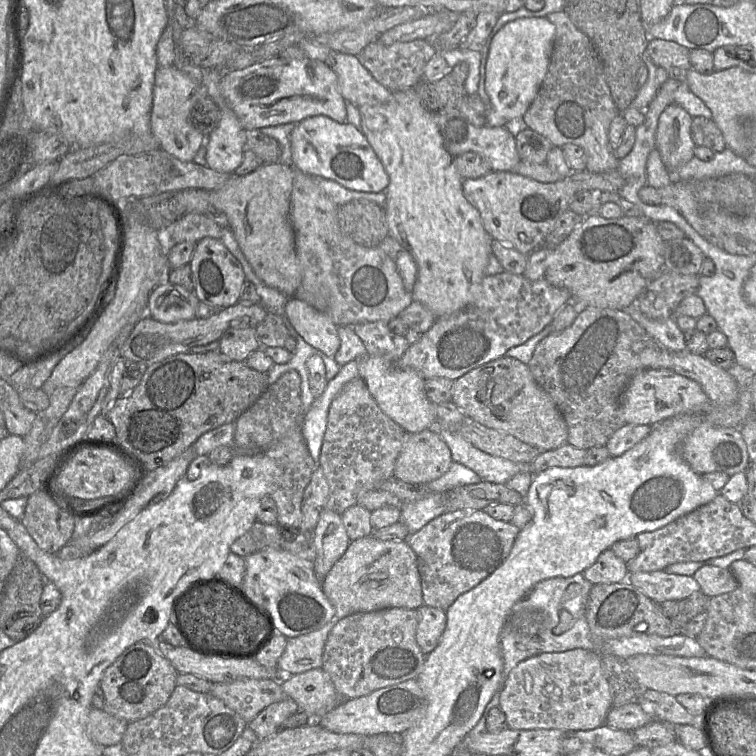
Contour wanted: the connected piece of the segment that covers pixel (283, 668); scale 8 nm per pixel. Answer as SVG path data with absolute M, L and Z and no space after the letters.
M332 620L318 630L287 638L285 651L278 660L280 677L321 668L324 647L335 625L336 620Z

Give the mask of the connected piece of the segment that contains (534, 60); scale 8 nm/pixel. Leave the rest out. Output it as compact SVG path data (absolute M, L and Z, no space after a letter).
M523 17L507 22L491 39L485 67L485 89L497 113L506 120L521 118L535 99L548 70L555 25L548 17Z

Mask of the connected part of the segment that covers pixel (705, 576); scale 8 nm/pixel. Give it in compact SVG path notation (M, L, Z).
M703 566L692 577L700 585L700 590L709 598L731 592L739 586L729 568Z

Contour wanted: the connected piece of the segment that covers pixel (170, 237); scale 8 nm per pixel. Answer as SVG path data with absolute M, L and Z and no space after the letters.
M186 213L165 229L158 231L159 241L197 243L205 237L221 239L222 227L207 216L199 213Z

